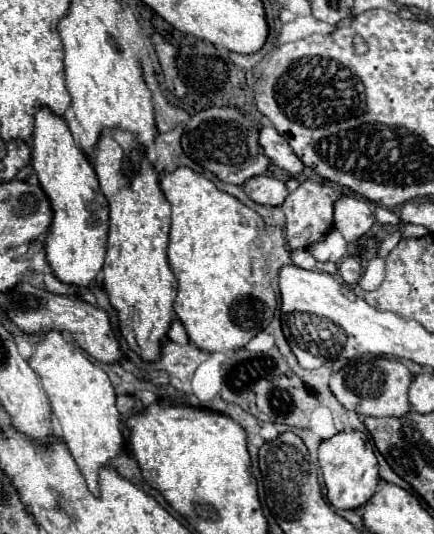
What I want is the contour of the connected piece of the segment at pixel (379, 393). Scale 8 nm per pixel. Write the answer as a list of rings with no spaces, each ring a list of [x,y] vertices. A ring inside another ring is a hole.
[[[365,355],[349,361],[343,369],[335,371],[331,375],[329,387],[331,393],[337,397],[337,401],[349,411],[355,411],[359,415],[369,415],[369,417],[403,417],[409,411],[407,391],[411,381],[413,375],[403,363],[395,359]]]

